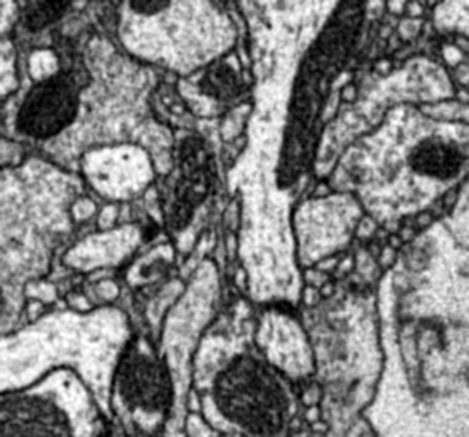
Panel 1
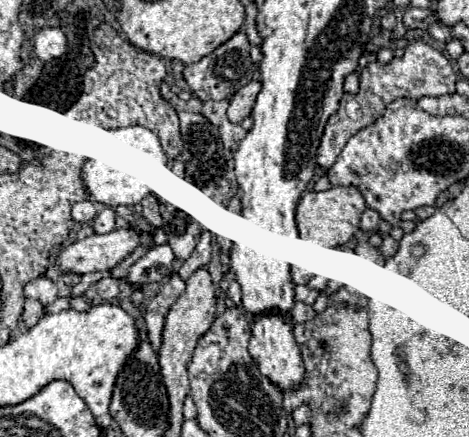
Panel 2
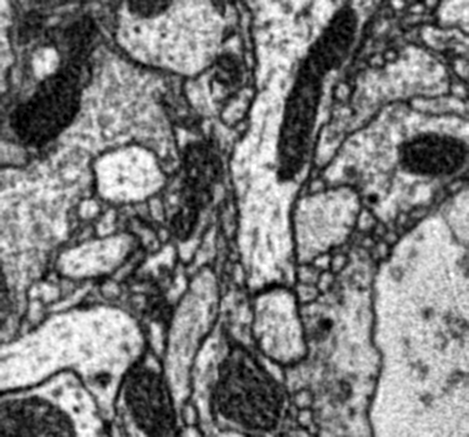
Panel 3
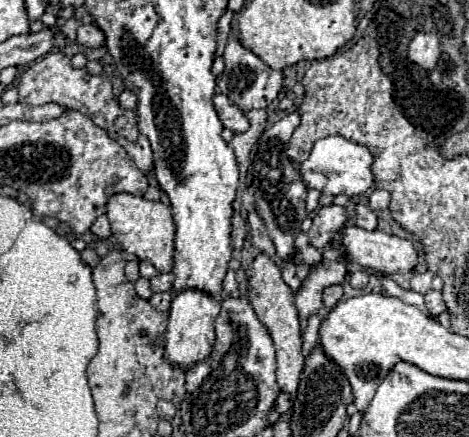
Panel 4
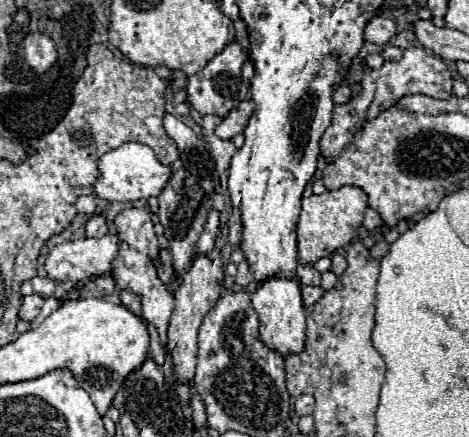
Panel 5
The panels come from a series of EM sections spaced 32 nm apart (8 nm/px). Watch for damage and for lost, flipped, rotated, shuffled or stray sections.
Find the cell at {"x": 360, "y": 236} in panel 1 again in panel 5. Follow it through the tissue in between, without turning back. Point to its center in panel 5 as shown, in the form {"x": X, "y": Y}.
{"x": 372, "y": 221}

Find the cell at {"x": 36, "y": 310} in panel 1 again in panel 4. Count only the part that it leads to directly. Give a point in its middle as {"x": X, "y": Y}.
{"x": 433, "y": 303}

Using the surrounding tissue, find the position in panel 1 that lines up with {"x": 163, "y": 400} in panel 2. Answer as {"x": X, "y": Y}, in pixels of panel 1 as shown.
{"x": 168, "y": 390}

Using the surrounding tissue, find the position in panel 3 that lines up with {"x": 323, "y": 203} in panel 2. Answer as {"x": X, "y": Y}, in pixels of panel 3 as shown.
{"x": 318, "y": 205}

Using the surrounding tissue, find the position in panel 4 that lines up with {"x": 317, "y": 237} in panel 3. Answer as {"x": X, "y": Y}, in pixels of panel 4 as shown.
{"x": 151, "y": 246}

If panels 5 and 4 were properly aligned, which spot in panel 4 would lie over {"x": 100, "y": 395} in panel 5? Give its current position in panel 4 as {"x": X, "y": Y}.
{"x": 365, "y": 389}

